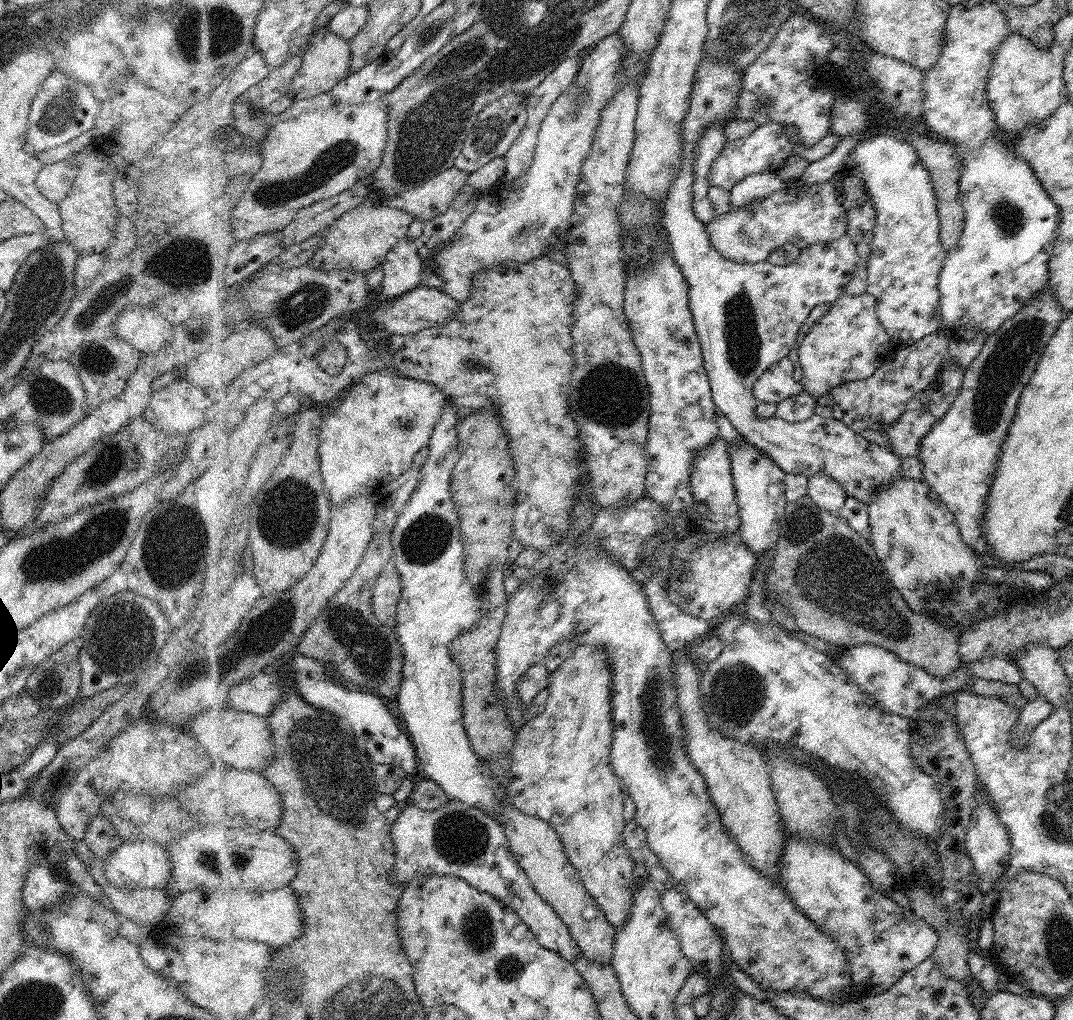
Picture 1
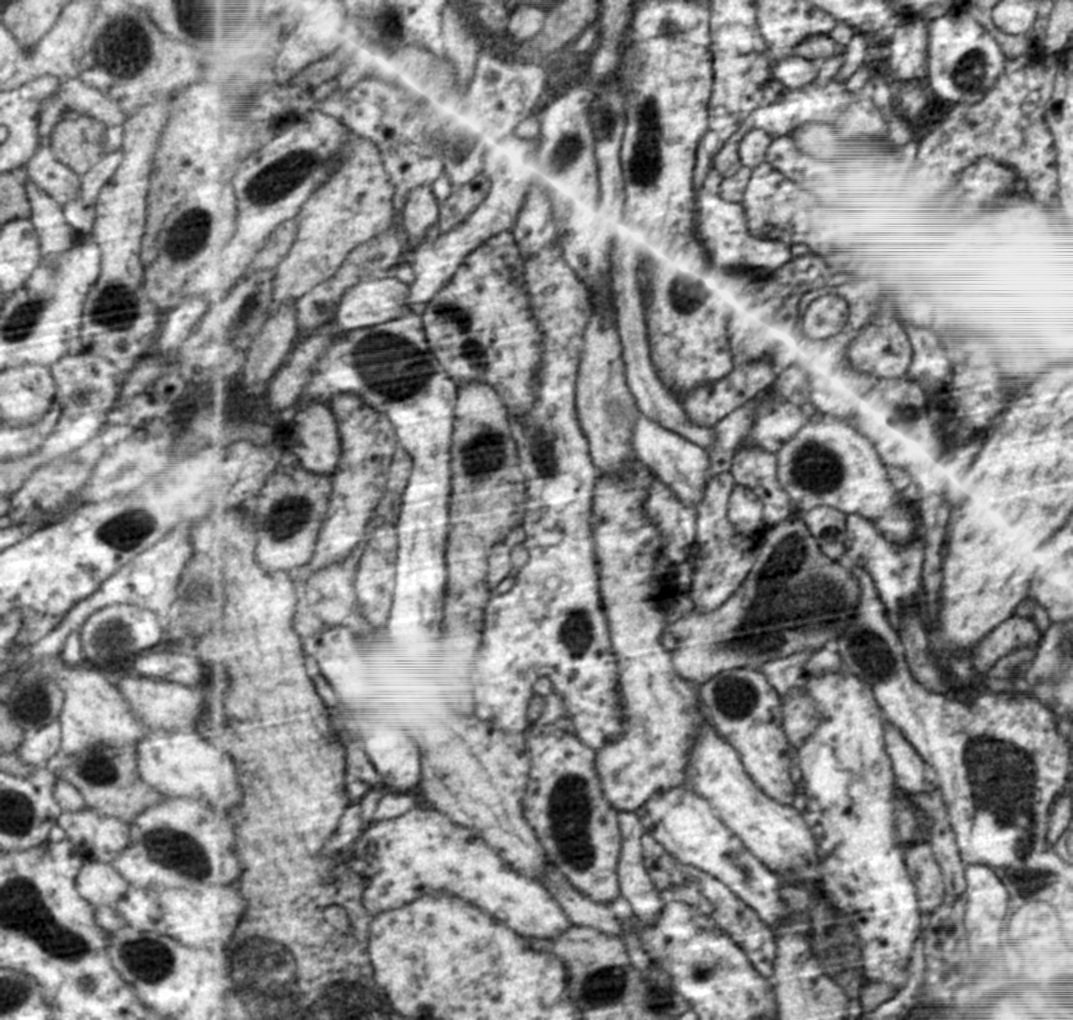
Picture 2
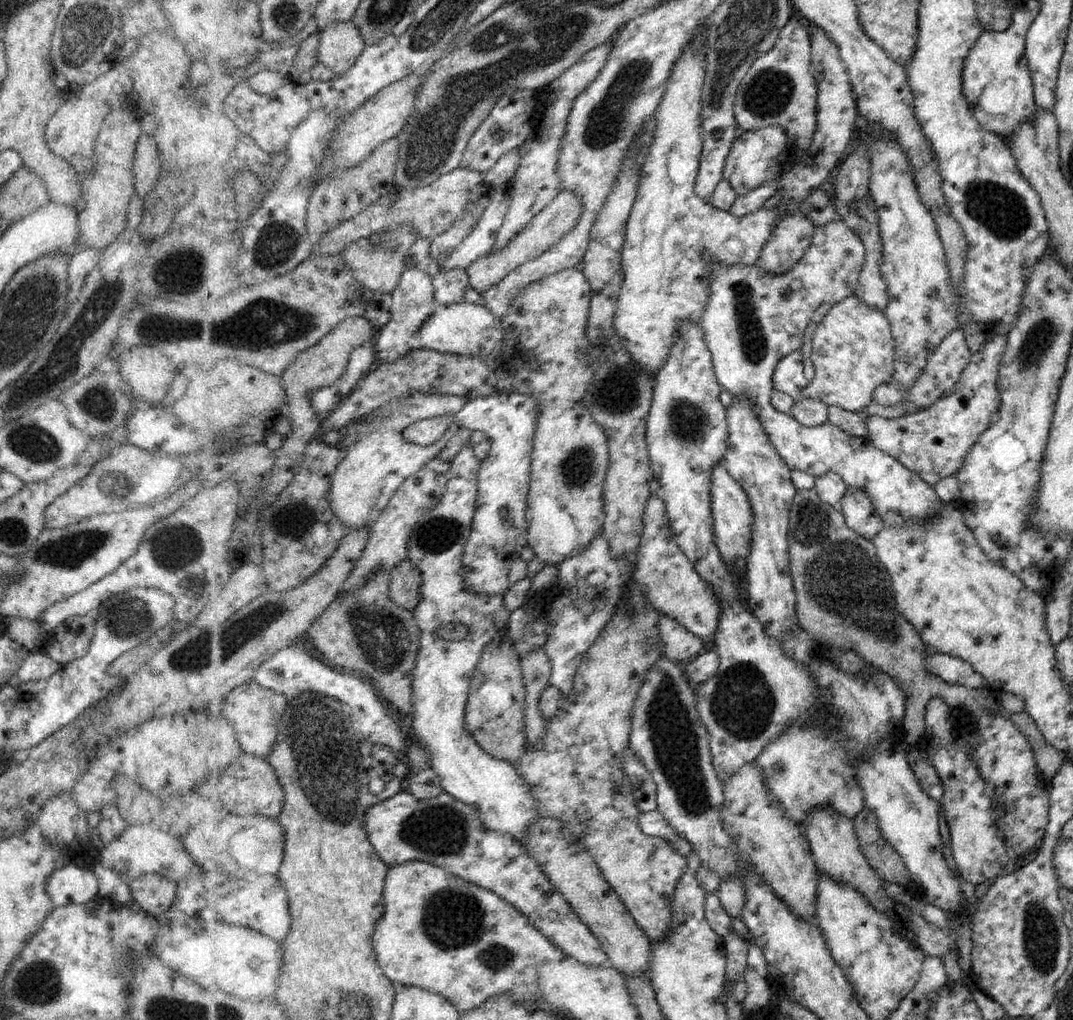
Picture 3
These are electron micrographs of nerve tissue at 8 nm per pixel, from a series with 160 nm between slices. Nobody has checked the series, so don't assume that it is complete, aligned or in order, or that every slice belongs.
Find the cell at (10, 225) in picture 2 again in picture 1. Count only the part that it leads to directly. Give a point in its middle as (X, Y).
(0, 264)

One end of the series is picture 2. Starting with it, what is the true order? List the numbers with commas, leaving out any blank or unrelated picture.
2, 1, 3

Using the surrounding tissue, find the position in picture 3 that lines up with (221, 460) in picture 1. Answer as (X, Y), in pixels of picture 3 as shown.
(209, 481)

